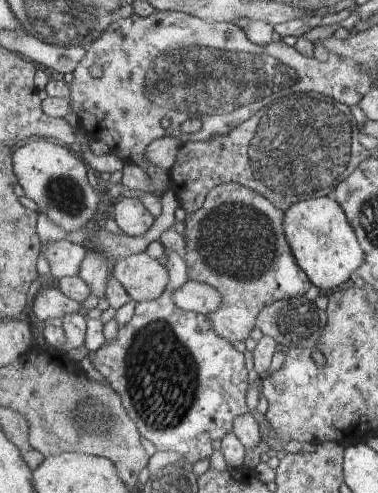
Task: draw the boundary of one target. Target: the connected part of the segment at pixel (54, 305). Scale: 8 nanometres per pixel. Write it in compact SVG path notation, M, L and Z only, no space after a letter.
M52 284L35 294L30 316L46 323L46 320L64 319L68 314L81 312L81 307L81 302L66 296L56 284Z

